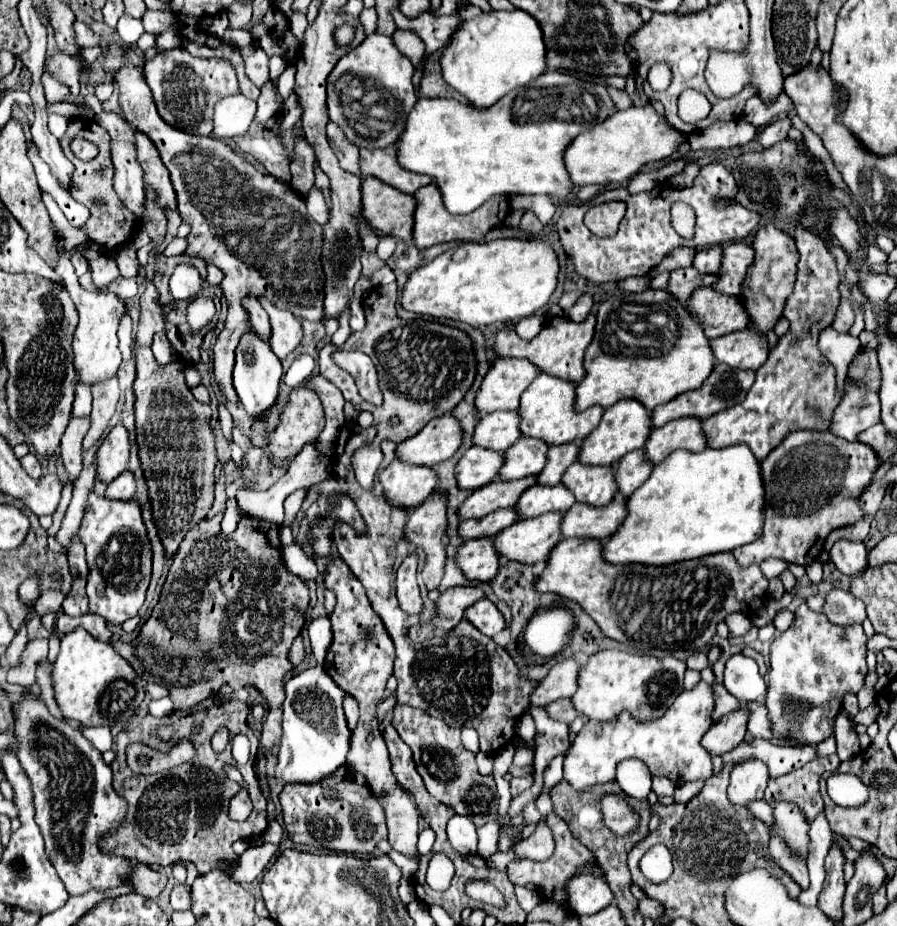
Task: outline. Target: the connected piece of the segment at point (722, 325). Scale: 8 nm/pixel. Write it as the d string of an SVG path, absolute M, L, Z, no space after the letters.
M699 288L699 292L687 300L687 308L699 316L709 338L745 330L751 322L739 296L727 296L713 288Z

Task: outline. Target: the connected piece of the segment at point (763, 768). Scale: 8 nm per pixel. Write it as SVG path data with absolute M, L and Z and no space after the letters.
M745 760L733 766L729 800L733 804L745 806L749 800L761 800L769 782L767 764L761 760Z

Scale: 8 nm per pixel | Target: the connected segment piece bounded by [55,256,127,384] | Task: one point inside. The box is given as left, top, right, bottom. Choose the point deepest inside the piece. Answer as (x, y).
(97, 357)

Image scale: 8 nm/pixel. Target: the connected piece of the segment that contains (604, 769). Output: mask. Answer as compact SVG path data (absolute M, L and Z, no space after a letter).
M701 680L693 690L683 690L661 718L643 722L625 710L617 720L607 724L589 720L565 754L563 778L575 790L585 790L597 782L613 780L617 762L625 758L639 758L649 766L653 776L665 776L673 782L681 782L681 778L707 780L711 776L711 754L701 746L701 738L711 728L713 710L713 690Z

